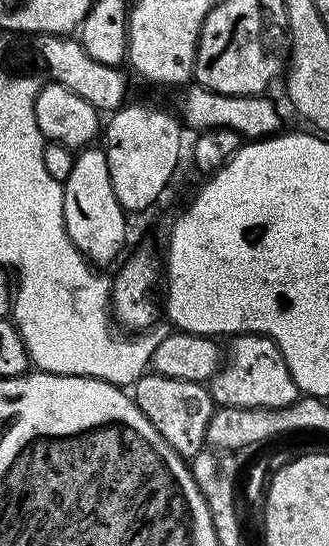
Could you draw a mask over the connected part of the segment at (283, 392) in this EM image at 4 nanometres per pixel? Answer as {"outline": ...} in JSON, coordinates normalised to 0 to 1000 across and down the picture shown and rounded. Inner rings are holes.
{"outline":[[[726,614],[699,619],[693,628],[690,656],[632,703],[650,740],[675,745],[845,747],[884,744],[906,731],[909,718],[872,676],[872,661],[854,652],[854,641],[821,621],[802,614]]]}

